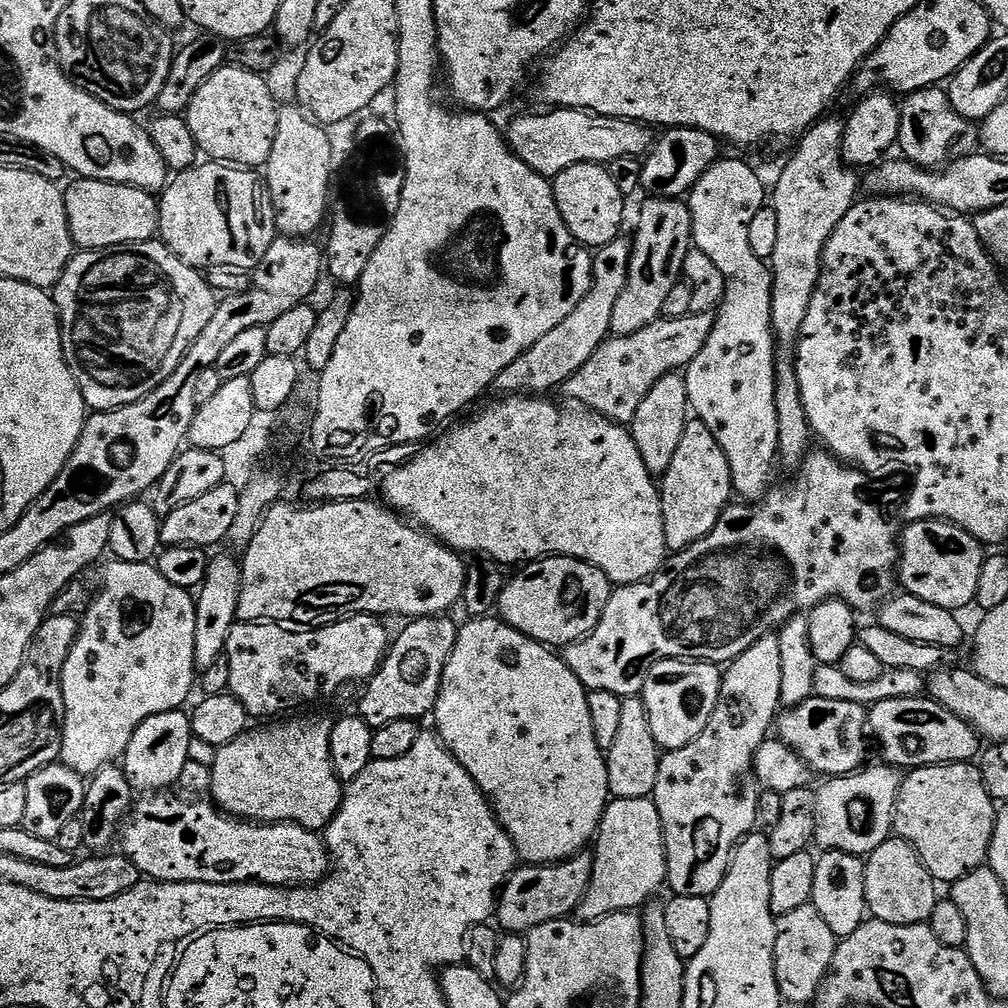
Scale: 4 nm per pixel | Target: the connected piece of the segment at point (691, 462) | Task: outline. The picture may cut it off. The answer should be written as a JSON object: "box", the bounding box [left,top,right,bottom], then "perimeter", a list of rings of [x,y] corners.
{"box":[659,419,733,553],"perimeter":[[[689,419],[686,430],[682,430],[682,442],[670,461],[670,470],[659,481],[662,502],[662,522],[666,530],[666,546],[669,553],[681,552],[694,542],[706,538],[733,499],[730,462],[718,446],[718,438],[706,430],[701,420]]]}

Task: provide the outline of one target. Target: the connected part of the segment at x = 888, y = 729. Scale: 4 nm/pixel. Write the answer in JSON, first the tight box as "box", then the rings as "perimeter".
{"box":[867,695,982,770],"perimeter":[[[923,695],[878,702],[867,713],[871,735],[876,735],[884,755],[883,763],[897,770],[925,768],[931,764],[967,764],[977,759],[982,748],[976,729],[950,714],[937,700]]]}

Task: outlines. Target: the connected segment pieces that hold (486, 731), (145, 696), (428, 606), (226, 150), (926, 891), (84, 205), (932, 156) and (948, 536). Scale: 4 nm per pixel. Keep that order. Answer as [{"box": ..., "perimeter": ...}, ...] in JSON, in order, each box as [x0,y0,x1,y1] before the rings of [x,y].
[{"box":[434,618,610,865],"perimeter":[[[472,618],[468,625],[461,627],[456,633],[454,650],[446,662],[446,670],[442,674],[442,682],[438,690],[434,717],[436,725],[434,731],[445,746],[454,754],[456,761],[474,778],[474,782],[488,797],[496,818],[506,830],[506,834],[514,842],[516,855],[525,865],[558,864],[562,860],[569,860],[572,856],[581,855],[584,848],[593,843],[594,837],[600,831],[600,820],[604,817],[604,809],[610,803],[608,790],[608,762],[605,749],[598,746],[594,738],[594,726],[590,726],[590,706],[588,705],[588,689],[566,666],[559,655],[556,656],[547,644],[539,644],[531,640],[526,634],[514,630],[499,618]]]},{"box":[59,560,198,778],"perimeter":[[[117,560],[109,561],[111,562],[104,570],[102,574],[102,582],[100,584],[100,594],[96,595],[91,599],[89,607],[84,615],[81,617],[80,625],[77,631],[76,640],[74,646],[71,647],[71,652],[67,656],[66,665],[63,666],[63,678],[62,678],[62,698],[64,699],[64,729],[62,730],[62,746],[60,747],[60,758],[59,763],[65,764],[70,770],[74,770],[78,775],[85,778],[91,778],[95,775],[96,772],[102,770],[107,764],[119,761],[123,757],[124,752],[130,746],[130,738],[134,738],[134,730],[142,722],[146,722],[146,718],[150,718],[154,714],[166,714],[167,712],[174,712],[185,707],[184,703],[188,700],[188,695],[192,692],[192,684],[194,688],[194,683],[198,678],[198,669],[196,663],[194,662],[194,635],[195,627],[197,626],[197,612],[195,597],[191,594],[191,591],[187,588],[182,588],[176,586],[169,582],[167,578],[164,578],[162,573],[153,563],[122,563]]]},{"box":[237,498,465,626],"perimeter":[[[369,498],[333,504],[316,502],[304,506],[308,508],[295,508],[289,502],[275,504],[242,552],[237,621],[259,624],[304,619],[308,623],[305,625],[312,626],[317,621],[321,625],[331,624],[345,616],[419,618],[451,613],[451,608],[464,599],[465,557],[447,548],[431,532],[409,522],[401,513],[374,501]]]},{"box":[186,66,278,170],"perimeter":[[[225,66],[217,70],[211,78],[194,94],[186,113],[186,119],[190,130],[194,130],[197,149],[204,152],[205,157],[216,162],[227,162],[233,166],[243,166],[249,170],[259,169],[267,165],[270,158],[270,150],[274,150],[274,134],[278,130],[278,103],[272,97],[268,84],[263,75],[250,70]]]},{"box":[864,838,938,924],"perimeter":[[[899,838],[882,842],[864,860],[864,877],[868,910],[875,919],[891,924],[922,924],[934,914],[938,884],[910,842]]]},{"box":[63,179,160,250],"perimeter":[[[73,179],[69,188],[63,189],[66,202],[66,218],[70,222],[73,245],[80,250],[93,248],[118,248],[121,244],[141,244],[153,239],[160,231],[160,205],[157,197],[141,188],[131,188],[125,184],[111,184],[105,180]]]},{"box":[898,86,980,170],"perimeter":[[[933,86],[923,88],[917,92],[909,92],[903,97],[900,104],[900,125],[898,126],[898,148],[901,148],[903,159],[916,164],[920,168],[931,168],[939,170],[956,160],[963,160],[964,157],[973,155],[980,144],[980,129],[973,121],[962,118],[958,110],[950,102],[947,91],[943,87]]]},{"box":[898,520,986,613],"perimeter":[[[919,520],[899,533],[898,536],[898,584],[907,595],[922,598],[922,602],[931,602],[933,606],[942,606],[942,610],[959,613],[960,608],[971,605],[978,594],[978,578],[982,575],[982,566],[986,559],[985,545],[975,540],[966,530],[962,530],[949,520]]]}]

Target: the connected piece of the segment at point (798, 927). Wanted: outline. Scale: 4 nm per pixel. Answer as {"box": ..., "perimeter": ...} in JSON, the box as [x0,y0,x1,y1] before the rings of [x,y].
{"box":[774,904,838,1005],"perimeter":[[[812,904],[798,906],[790,914],[776,921],[776,941],[774,942],[774,970],[781,997],[792,1004],[811,1005],[815,1001],[822,982],[830,970],[838,938],[826,926],[822,914]]]}

